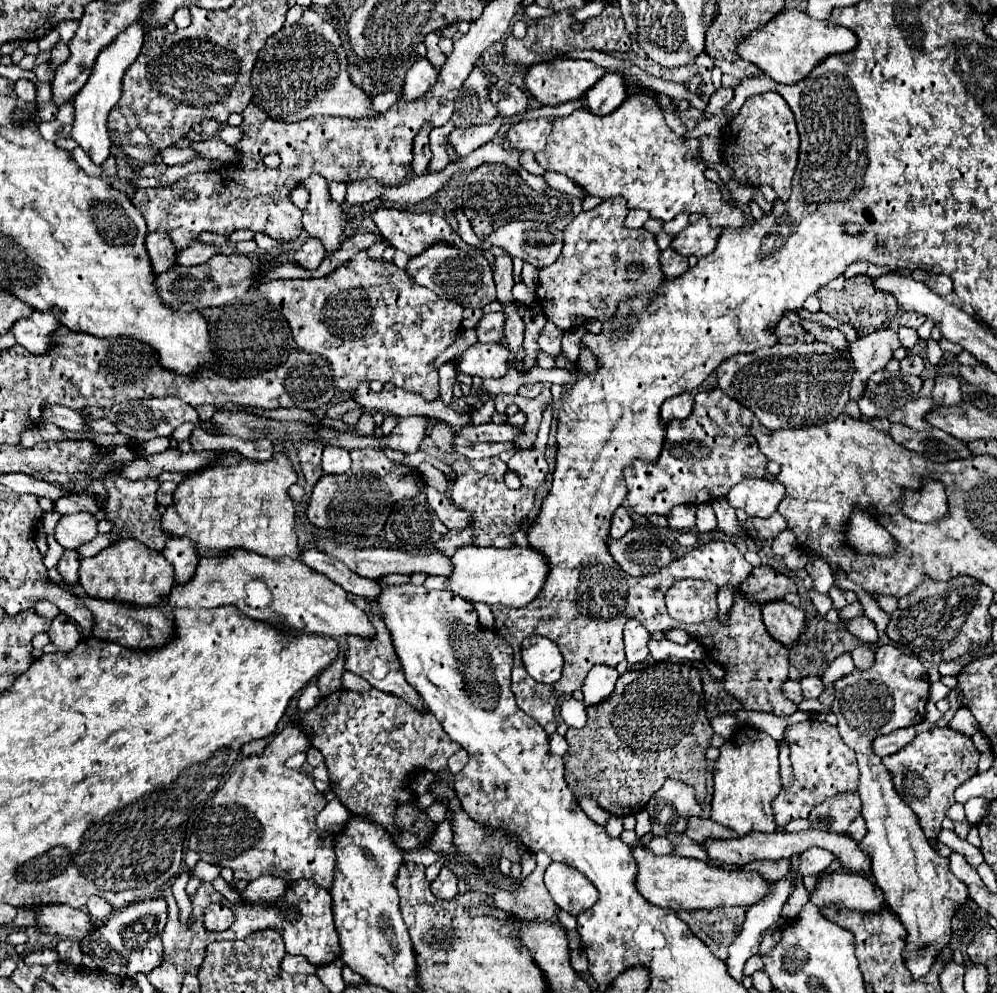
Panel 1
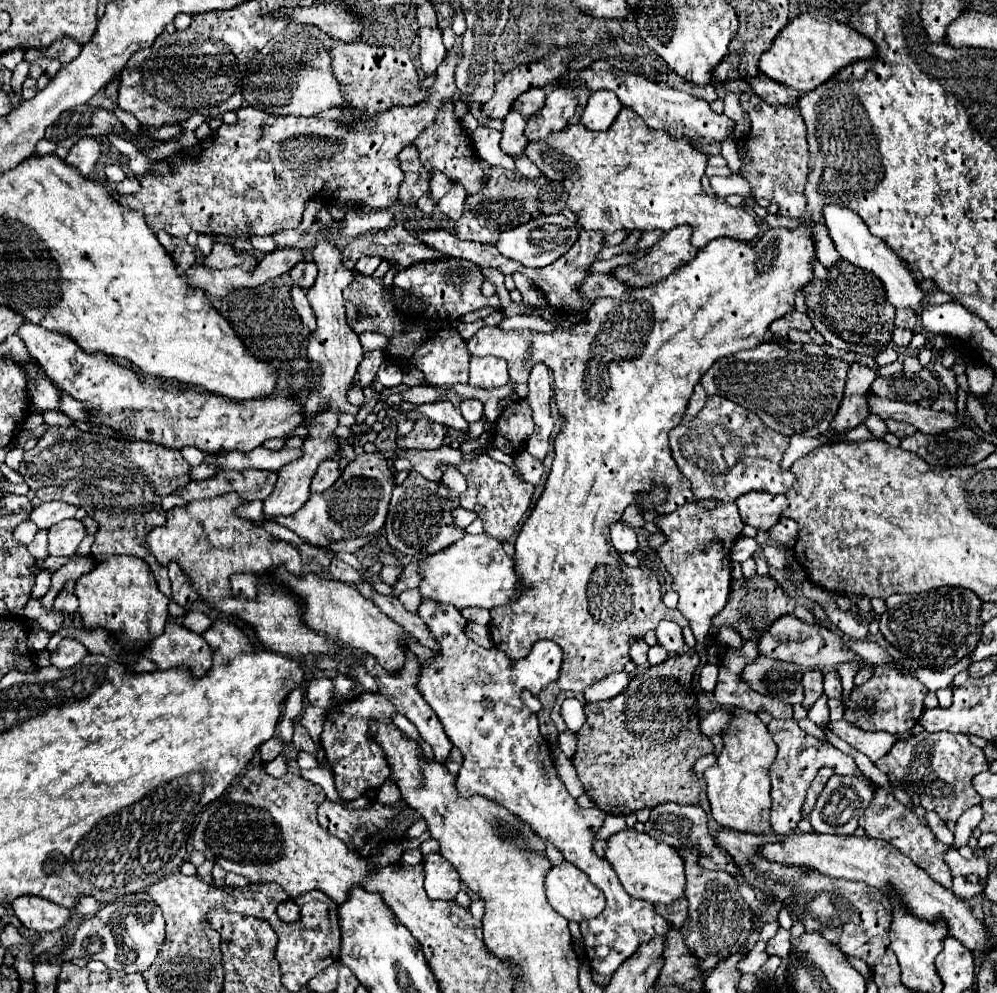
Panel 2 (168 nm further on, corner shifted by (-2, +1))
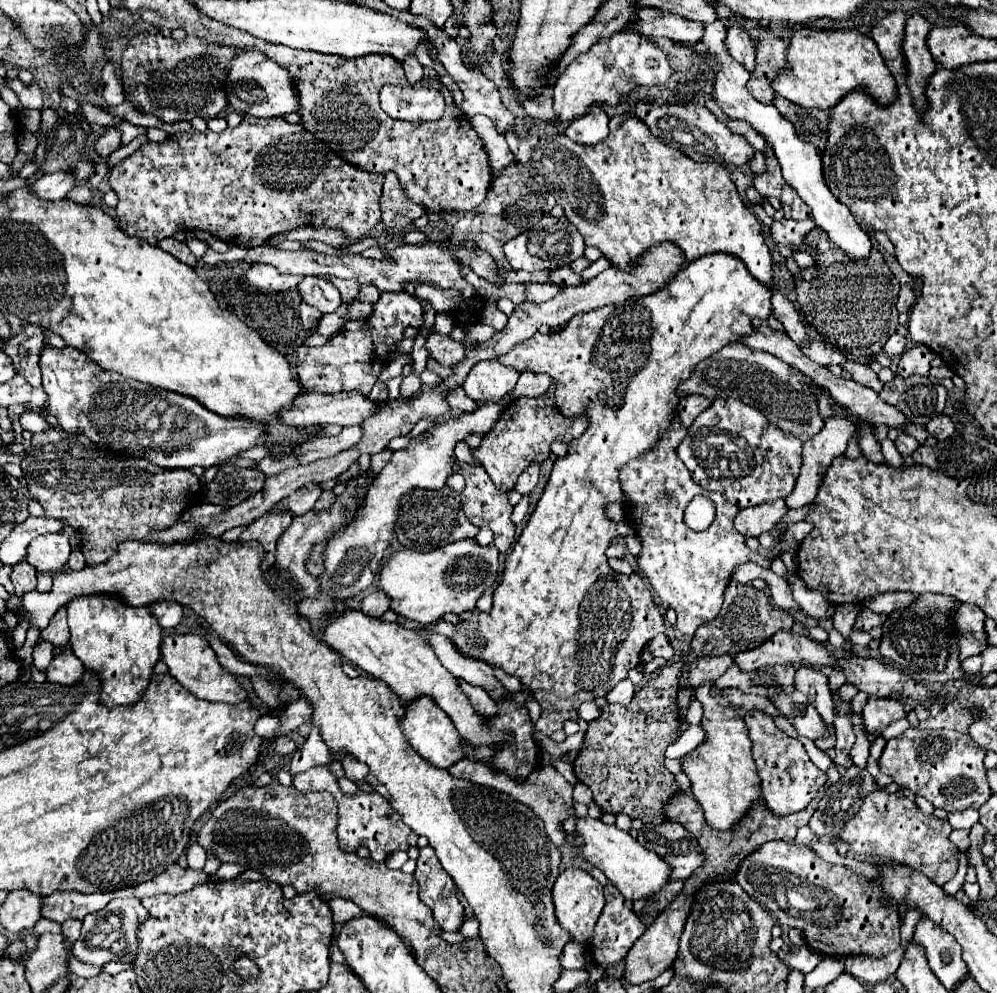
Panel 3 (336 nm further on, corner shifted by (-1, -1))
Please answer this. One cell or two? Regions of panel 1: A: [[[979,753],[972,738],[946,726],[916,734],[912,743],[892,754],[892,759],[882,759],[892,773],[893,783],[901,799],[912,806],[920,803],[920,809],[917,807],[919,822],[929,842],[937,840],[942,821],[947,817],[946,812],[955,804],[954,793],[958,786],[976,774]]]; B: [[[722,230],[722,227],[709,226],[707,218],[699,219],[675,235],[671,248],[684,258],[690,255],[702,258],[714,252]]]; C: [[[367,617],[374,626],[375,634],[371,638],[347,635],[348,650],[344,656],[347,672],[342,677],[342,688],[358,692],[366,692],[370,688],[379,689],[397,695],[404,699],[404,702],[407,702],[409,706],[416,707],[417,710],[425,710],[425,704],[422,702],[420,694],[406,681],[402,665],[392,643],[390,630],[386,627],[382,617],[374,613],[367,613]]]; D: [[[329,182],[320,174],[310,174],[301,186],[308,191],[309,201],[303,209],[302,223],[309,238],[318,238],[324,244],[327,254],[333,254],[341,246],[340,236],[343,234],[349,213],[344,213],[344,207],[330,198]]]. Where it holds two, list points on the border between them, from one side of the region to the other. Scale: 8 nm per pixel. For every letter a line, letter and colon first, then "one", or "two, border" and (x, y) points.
A: one
B: one
C: two, border (347, 671), (350, 670), (359, 674), (372, 687)
D: one

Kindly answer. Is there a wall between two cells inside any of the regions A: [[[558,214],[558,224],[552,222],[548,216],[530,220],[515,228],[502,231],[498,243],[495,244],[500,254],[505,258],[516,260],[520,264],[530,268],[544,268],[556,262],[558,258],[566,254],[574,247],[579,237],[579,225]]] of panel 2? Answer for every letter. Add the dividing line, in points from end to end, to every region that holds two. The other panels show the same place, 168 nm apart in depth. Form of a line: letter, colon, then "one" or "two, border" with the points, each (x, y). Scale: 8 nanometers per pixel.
A: one

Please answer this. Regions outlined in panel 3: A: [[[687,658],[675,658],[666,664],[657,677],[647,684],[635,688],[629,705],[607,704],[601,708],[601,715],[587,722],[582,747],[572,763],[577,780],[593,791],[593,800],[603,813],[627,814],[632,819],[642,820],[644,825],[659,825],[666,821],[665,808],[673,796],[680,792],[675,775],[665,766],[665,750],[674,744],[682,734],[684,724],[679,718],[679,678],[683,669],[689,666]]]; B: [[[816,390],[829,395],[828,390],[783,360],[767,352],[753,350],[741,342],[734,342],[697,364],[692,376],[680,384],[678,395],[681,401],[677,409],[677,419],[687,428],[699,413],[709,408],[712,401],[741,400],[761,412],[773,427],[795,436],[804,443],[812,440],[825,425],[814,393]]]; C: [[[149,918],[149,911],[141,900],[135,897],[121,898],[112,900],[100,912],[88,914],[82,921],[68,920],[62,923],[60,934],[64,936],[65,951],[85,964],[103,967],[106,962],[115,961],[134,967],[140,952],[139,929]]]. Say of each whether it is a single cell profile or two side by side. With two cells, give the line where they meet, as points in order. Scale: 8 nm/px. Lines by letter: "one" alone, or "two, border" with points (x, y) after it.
A: one
B: two, border (681, 397), (685, 394), (696, 393), (704, 395), (711, 401)
C: two, border (82, 921), (79, 934), (71, 947), (72, 952)

